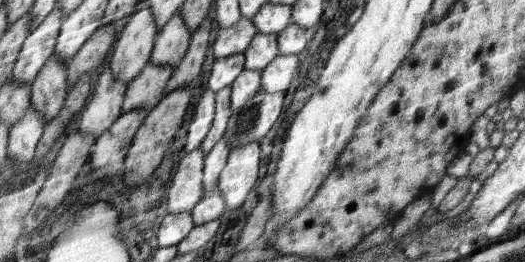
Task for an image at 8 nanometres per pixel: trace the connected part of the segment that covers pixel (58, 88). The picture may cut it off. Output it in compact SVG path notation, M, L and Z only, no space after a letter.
M53 53L32 81L30 107L42 113L47 124L59 113L68 94L66 67Z

